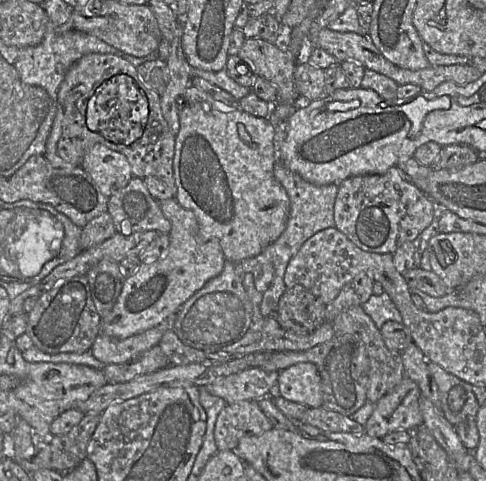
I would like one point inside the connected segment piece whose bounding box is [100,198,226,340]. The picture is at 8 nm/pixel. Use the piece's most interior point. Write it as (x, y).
(156, 290)

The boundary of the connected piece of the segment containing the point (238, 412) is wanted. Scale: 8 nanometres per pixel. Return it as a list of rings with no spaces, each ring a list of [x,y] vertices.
[[[243,400],[226,404],[214,428],[218,451],[235,451],[244,436],[260,435],[274,426],[254,401]]]

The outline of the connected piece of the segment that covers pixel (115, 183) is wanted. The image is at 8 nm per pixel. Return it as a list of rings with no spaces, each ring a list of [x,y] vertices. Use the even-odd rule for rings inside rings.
[[[95,144],[86,153],[80,167],[90,175],[107,197],[126,186],[133,177],[126,156],[103,144]]]

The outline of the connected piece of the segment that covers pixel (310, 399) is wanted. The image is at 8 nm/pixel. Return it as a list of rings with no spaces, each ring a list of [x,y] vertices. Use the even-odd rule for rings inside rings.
[[[313,363],[294,364],[279,372],[277,381],[284,399],[309,408],[323,406],[321,377]]]

